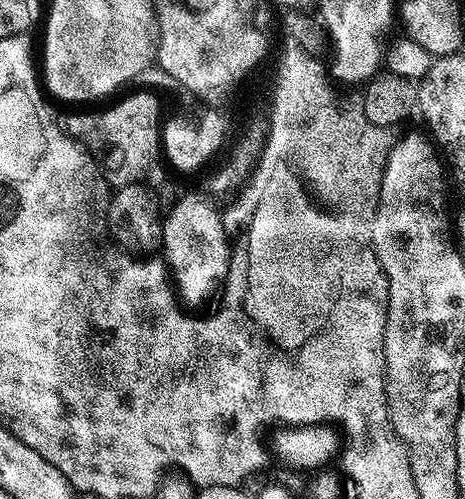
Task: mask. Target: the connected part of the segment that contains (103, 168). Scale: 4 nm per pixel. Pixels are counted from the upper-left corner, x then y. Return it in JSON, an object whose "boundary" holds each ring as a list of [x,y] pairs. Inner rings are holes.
{"boundary":[[[132,92],[125,100],[104,108],[101,112],[68,112],[62,116],[62,127],[68,135],[80,141],[89,152],[98,154],[98,168],[108,179],[109,189],[125,188],[131,184],[141,183],[144,175],[152,168],[156,156],[162,152],[162,115],[160,116],[160,100],[152,92]]]}

